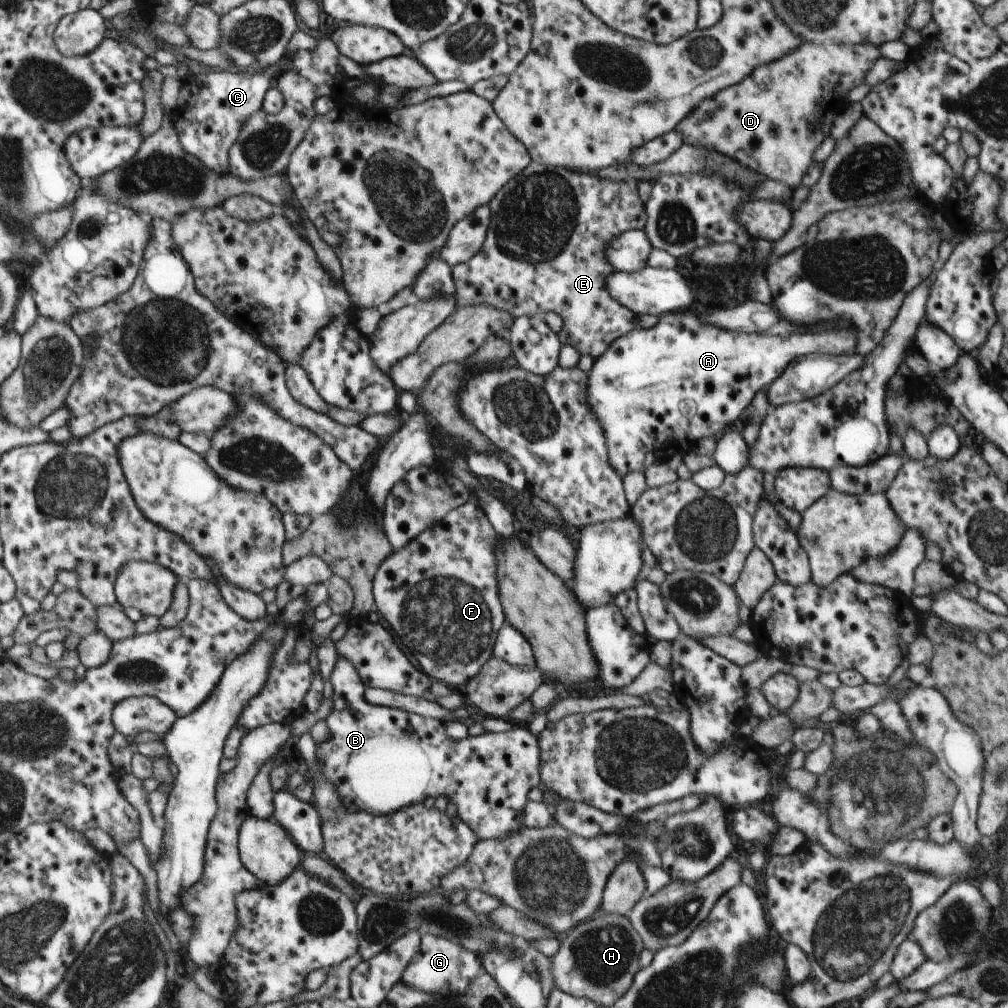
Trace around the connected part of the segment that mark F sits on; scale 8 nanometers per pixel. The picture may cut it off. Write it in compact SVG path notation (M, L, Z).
M470 500L450 510L442 520L426 528L404 548L393 550L392 556L388 556L374 574L372 594L381 621L398 636L406 634L416 652L430 656L432 660L420 660L420 670L432 680L447 685L451 691L460 691L493 658L494 640L506 620L498 599L496 547L499 540L479 503Z

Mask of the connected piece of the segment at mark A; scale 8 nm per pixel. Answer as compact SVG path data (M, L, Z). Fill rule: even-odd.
M693 307L662 314L658 324L648 330L638 325L626 336L614 340L606 352L595 359L587 373L587 403L604 431L609 463L621 477L634 471L644 473L654 463L666 461L674 452L694 451L702 439L720 438L726 430L733 428L736 420L744 417L754 397L772 384L798 356L812 352L846 354L856 346L856 334L848 332L846 336L842 330L832 334L818 332L816 336L794 334L788 338L764 333L742 334L712 326L704 316L704 309Z

